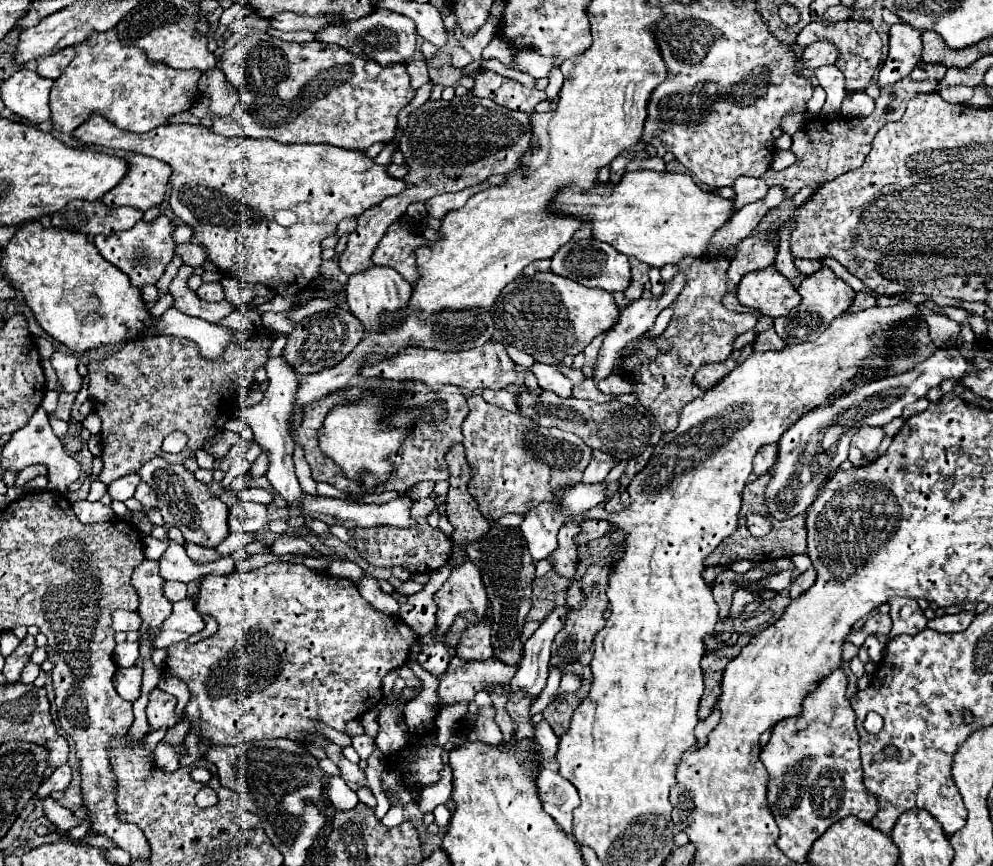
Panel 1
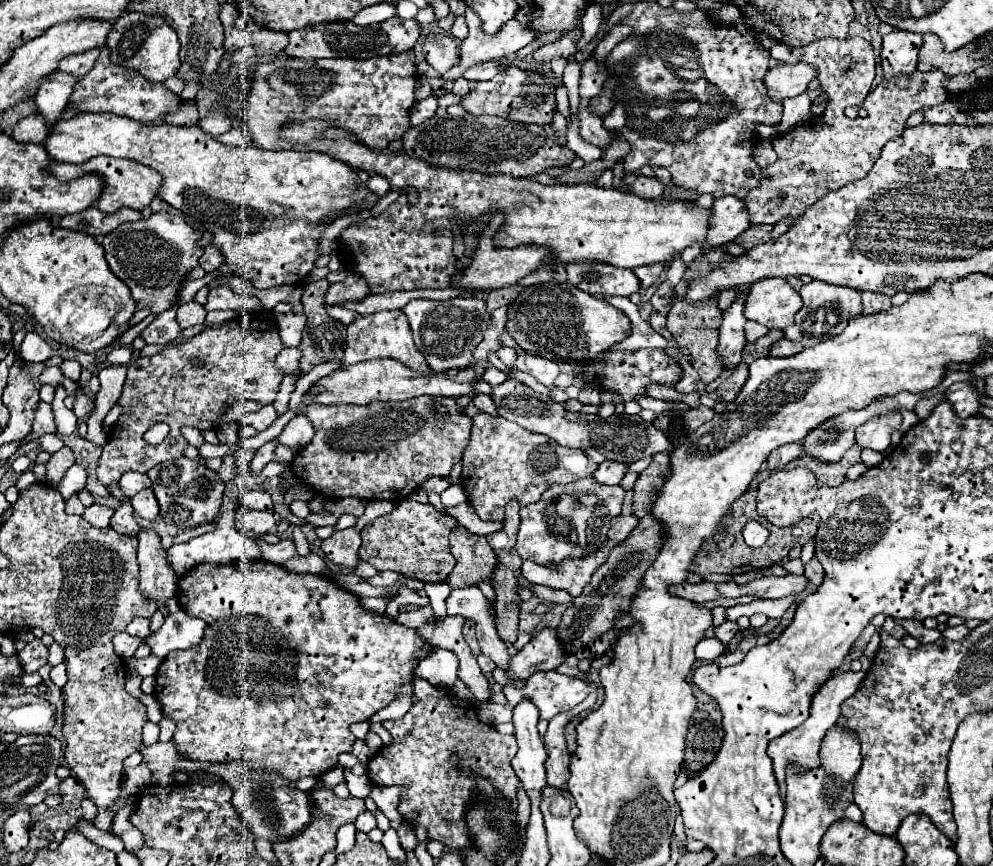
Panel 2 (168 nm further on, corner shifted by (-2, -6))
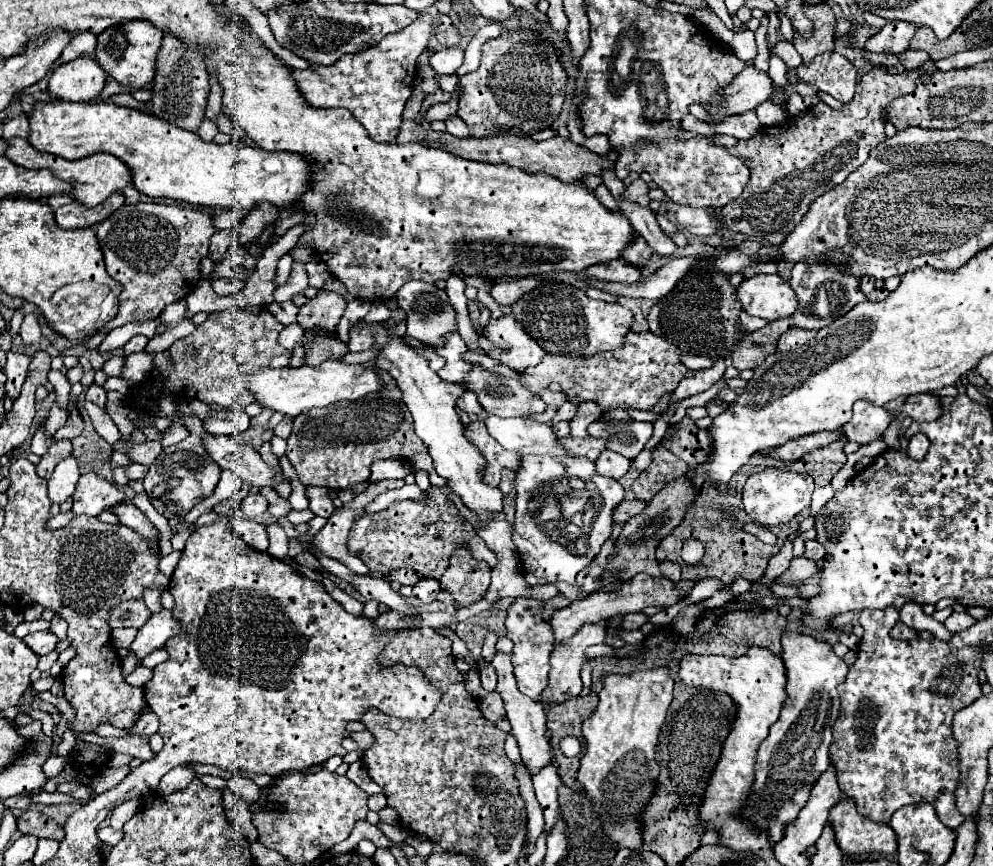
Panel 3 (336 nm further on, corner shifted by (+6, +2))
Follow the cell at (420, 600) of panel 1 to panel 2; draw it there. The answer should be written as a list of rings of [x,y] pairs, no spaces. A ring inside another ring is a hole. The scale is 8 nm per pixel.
[[[425,605],[425,607],[417,607],[413,611],[405,611],[405,613],[399,613],[399,617],[395,619],[397,623],[405,625],[405,627],[421,627],[421,623],[425,623],[425,619],[429,619],[429,615],[435,615],[433,607],[431,605]]]

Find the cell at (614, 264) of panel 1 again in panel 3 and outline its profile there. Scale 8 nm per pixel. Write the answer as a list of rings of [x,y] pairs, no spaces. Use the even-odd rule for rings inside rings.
[[[613,259],[609,263],[597,263],[585,271],[585,275],[603,281],[619,281],[619,283],[635,283],[641,279],[641,269],[625,259]]]

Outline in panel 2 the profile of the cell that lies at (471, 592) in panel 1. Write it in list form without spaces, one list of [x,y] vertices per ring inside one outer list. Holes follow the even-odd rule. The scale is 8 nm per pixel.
[[[477,585],[453,589],[447,597],[447,615],[461,615],[475,621],[477,641],[479,645],[485,645],[485,655],[489,655],[499,667],[507,667],[511,657],[509,649],[497,635],[491,601],[481,593]]]

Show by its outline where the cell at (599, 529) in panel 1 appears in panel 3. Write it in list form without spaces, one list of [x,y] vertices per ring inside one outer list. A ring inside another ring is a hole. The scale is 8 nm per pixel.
[[[639,499],[623,501],[621,505],[617,505],[617,509],[615,509],[615,513],[613,513],[615,523],[627,523],[631,517],[635,517],[637,513],[641,513],[645,505],[647,505],[647,503],[645,503],[645,501],[639,501]]]

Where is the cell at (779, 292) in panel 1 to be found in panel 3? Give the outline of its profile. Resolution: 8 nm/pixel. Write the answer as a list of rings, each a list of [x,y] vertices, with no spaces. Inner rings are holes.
[[[755,275],[737,287],[737,299],[749,315],[775,321],[791,317],[799,305],[789,281],[781,275]]]

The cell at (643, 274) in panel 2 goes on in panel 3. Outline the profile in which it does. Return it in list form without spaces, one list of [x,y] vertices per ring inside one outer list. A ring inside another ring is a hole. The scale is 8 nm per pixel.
[[[637,235],[637,239],[633,239],[633,243],[629,247],[625,247],[621,257],[629,259],[629,263],[633,263],[633,265],[645,265],[651,257],[651,247],[647,245],[647,241],[641,235]]]

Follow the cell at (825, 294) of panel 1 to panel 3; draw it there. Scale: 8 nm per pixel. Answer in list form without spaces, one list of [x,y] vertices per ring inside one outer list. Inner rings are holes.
[[[827,251],[825,255],[821,255],[821,259],[817,259],[817,263],[795,263],[793,265],[789,283],[799,297],[799,307],[793,313],[795,327],[823,329],[835,319],[849,313],[853,305],[859,305],[867,299],[859,287],[861,279],[853,275],[845,275],[845,271],[841,271],[845,261],[849,261],[849,257],[841,255],[841,251]]]

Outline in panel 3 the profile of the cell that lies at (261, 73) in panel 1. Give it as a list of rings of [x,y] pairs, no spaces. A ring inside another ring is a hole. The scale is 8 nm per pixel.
[[[421,13],[413,25],[403,31],[387,35],[379,45],[369,47],[357,55],[343,55],[335,65],[311,65],[305,71],[293,69],[297,87],[301,89],[307,103],[313,107],[343,107],[367,129],[373,141],[395,141],[401,125],[403,107],[411,95],[417,77],[417,57],[429,47],[433,35],[433,17]]]

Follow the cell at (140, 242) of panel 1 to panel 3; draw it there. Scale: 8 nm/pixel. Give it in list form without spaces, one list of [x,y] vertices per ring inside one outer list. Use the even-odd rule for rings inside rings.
[[[163,203],[123,205],[95,229],[105,255],[107,273],[123,285],[119,313],[101,327],[103,333],[125,323],[157,319],[169,303],[185,299],[201,279],[199,263],[209,253],[211,235],[217,233],[211,213]]]

